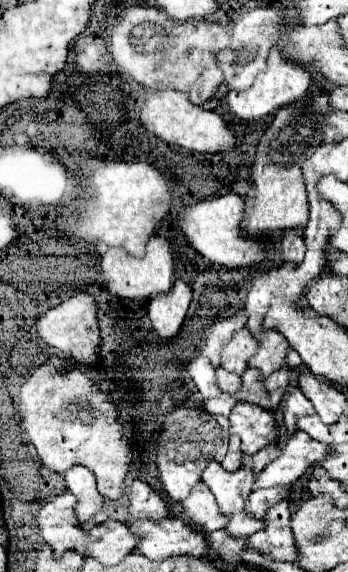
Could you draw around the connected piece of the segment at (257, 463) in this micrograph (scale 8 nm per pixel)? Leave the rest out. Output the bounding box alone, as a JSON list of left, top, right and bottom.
[242,443,278,475]

